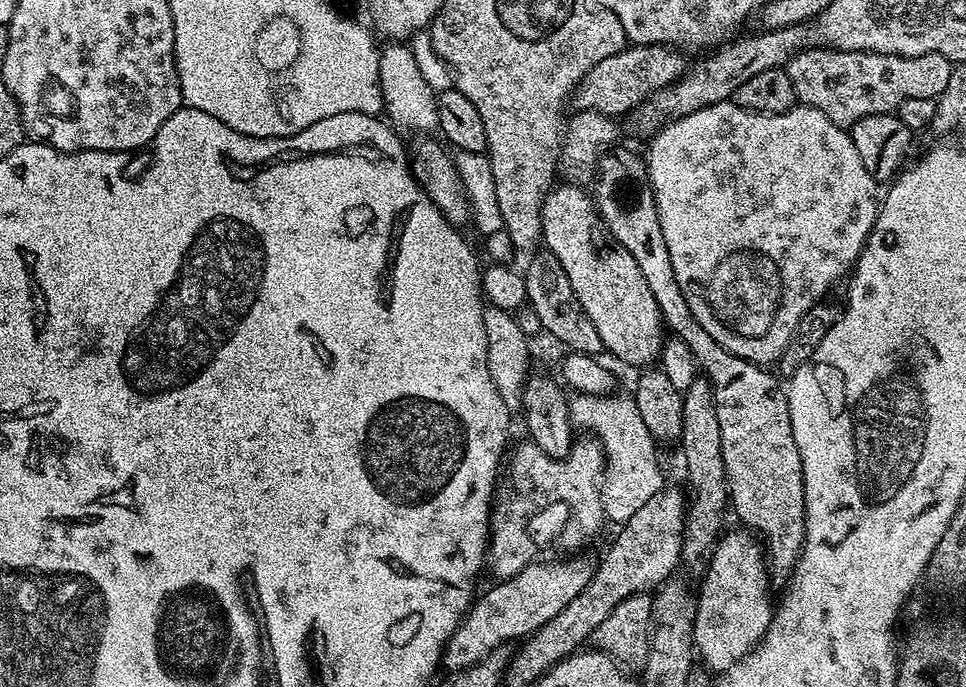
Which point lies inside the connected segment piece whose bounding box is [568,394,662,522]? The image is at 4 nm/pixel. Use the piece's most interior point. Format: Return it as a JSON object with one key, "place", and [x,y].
{"place":[631,475]}

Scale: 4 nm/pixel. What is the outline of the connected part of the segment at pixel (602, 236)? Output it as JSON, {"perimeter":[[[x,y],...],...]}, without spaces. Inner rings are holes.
{"perimeter":[[[553,187],[540,212],[543,243],[547,251],[552,252],[558,262],[562,262],[562,270],[566,270],[566,278],[570,278],[570,286],[578,302],[582,302],[582,310],[586,310],[590,322],[594,322],[594,330],[598,330],[605,349],[609,353],[612,351],[624,364],[651,365],[648,363],[659,357],[666,340],[664,317],[658,310],[658,302],[654,302],[654,294],[650,294],[650,286],[646,286],[646,278],[642,278],[642,270],[638,270],[638,262],[634,262],[631,254],[612,239],[595,203],[589,197],[587,200],[584,194],[584,188]]]}

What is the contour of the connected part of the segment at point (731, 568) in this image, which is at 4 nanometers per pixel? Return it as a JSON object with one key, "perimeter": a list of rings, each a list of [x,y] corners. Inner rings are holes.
{"perimeter":[[[728,530],[721,535],[707,561],[708,573],[705,574],[704,581],[700,584],[700,592],[698,588],[692,643],[699,659],[701,656],[710,667],[716,668],[715,670],[730,667],[763,640],[764,631],[770,626],[774,611],[774,600],[768,597],[768,576],[764,573],[764,564],[766,568],[765,553],[755,535],[744,530],[739,531],[731,532]]]}

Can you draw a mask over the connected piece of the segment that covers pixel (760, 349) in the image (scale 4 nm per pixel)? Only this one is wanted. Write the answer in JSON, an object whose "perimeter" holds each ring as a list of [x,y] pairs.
{"perimeter":[[[731,102],[715,104],[709,108],[694,110],[694,114],[686,114],[672,121],[671,124],[664,125],[655,136],[651,137],[649,144],[652,145],[648,148],[646,163],[648,177],[652,183],[652,192],[656,195],[656,221],[662,226],[662,238],[666,238],[666,250],[670,250],[670,262],[674,266],[674,274],[680,287],[686,286],[693,280],[693,277],[698,277],[699,272],[704,272],[704,264],[715,263],[715,260],[723,256],[724,252],[734,248],[764,248],[765,252],[772,253],[773,259],[777,260],[783,269],[786,285],[784,308],[781,309],[780,316],[777,317],[777,322],[772,326],[771,332],[768,332],[763,342],[759,340],[743,341],[740,344],[733,344],[730,349],[751,364],[771,365],[770,362],[775,356],[780,356],[787,350],[788,339],[795,334],[800,319],[827,294],[828,287],[839,278],[840,271],[843,268],[851,269],[860,259],[860,251],[868,243],[868,236],[872,232],[872,227],[876,225],[877,181],[872,180],[870,174],[866,174],[866,166],[862,166],[862,158],[858,158],[858,150],[854,150],[851,135],[841,125],[830,122],[826,114],[807,106],[797,106],[791,108],[789,112],[765,114],[750,112],[747,108],[740,108]]]}

